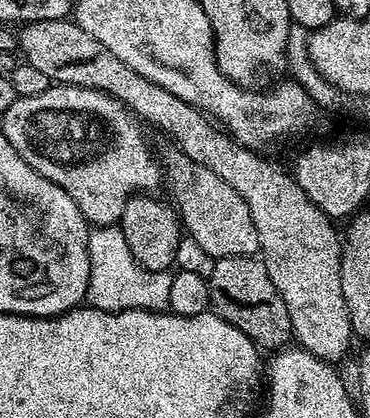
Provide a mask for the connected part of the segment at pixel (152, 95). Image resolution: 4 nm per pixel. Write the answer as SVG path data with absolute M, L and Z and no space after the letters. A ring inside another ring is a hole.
M59 17L30 21L19 26L18 38L19 52L24 52L23 60L27 64L38 67L38 71L42 71L42 75L46 75L49 82L109 93L111 97L131 109L141 122L149 126L152 124L154 128L169 133L176 140L173 141L175 148L181 149L187 157L194 159L202 167L214 171L218 179L230 183L230 187L234 187L234 191L238 191L238 195L246 199L246 207L250 207L250 219L254 219L254 231L258 231L259 256L270 275L270 283L274 283L274 287L278 288L278 293L286 303L295 342L323 361L340 362L339 360L347 353L351 341L354 341L351 321L340 285L342 239L339 231L337 233L334 227L335 222L310 201L309 196L298 185L296 178L286 169L282 170L278 162L267 161L263 152L247 149L244 145L233 141L223 128L213 124L205 114L190 103L178 99L178 95L170 95L166 87L158 87L158 83L150 83L150 79L126 67L126 63L122 63L118 55L112 54L105 45L98 43L94 35L82 31L82 27L78 27L75 20Z

